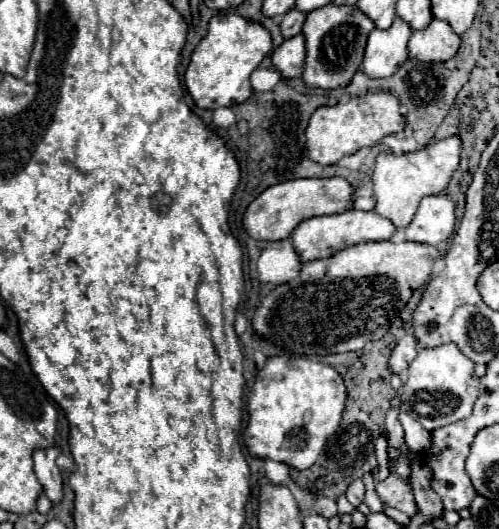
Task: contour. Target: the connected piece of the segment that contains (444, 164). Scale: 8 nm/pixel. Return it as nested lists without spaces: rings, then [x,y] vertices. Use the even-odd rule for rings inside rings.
[[[447,137],[437,143],[429,143],[421,151],[407,153],[407,155],[393,155],[381,153],[375,163],[373,171],[373,193],[375,193],[375,213],[387,217],[395,229],[405,229],[415,211],[419,201],[425,195],[439,195],[447,189],[447,183],[453,171],[459,167],[459,153],[461,153],[461,139]]]

